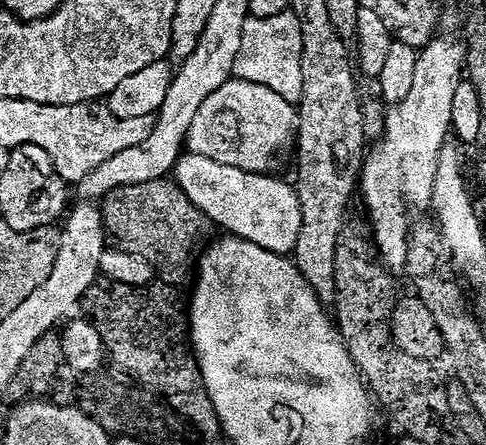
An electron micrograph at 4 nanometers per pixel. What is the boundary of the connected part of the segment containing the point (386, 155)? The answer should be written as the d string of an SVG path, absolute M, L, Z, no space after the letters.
M433 38L427 47L419 52L414 85L406 99L393 106L384 117L384 135L375 144L376 147L367 152L364 169L360 173L358 184L359 194L364 194L364 207L368 210L366 216L370 224L372 238L377 252L389 271L403 272L408 266L408 203L412 207L427 208L432 202L434 181L438 177L440 157L444 154L446 144L452 131L452 114L454 113L454 93L458 93L458 85L465 78L464 47L452 39Z

